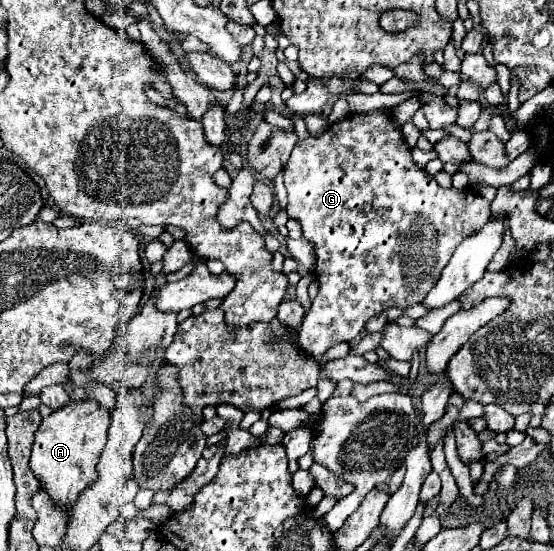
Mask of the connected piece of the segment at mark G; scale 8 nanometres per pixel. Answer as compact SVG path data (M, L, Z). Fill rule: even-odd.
M368 111L368 113L352 113L348 117L344 117L342 121L330 125L322 135L314 137L314 135L308 135L304 141L296 143L288 163L286 163L286 169L284 169L284 185L288 189L288 217L290 219L296 219L300 221L302 225L302 231L304 231L304 237L308 241L314 243L316 247L316 277L318 277L318 283L320 283L320 291L316 295L316 299L312 301L312 309L310 313L304 315L304 321L302 321L302 329L300 329L300 349L306 353L306 355L312 355L312 357L320 357L324 355L330 347L338 345L338 343L344 343L344 341L352 341L366 325L366 321L376 315L376 313L382 313L384 309L388 307L400 307L400 309L406 309L410 305L416 305L416 303L422 303L424 297L430 293L430 289L436 285L436 281L440 279L440 273L442 269L448 265L454 249L460 245L462 239L466 239L468 235L472 235L472 231L480 229L484 223L489 221L491 210L490 203L478 195L476 189L442 189L434 177L430 177L426 173L426 167L424 165L416 165L412 161L412 149L408 147L408 143L404 141L402 137L402 131L400 131L400 125L392 119L392 113L390 111Z

